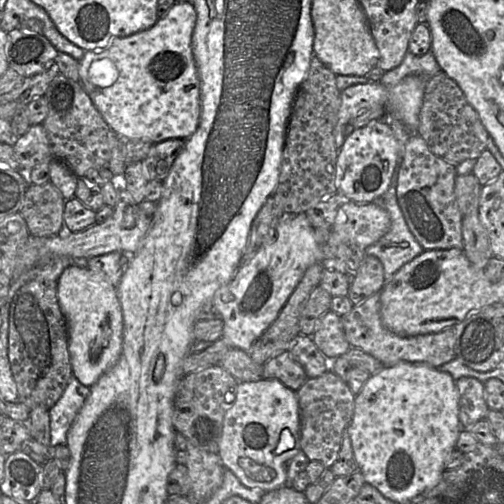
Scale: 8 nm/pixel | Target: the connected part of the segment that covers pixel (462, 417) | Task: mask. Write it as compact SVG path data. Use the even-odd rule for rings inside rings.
M461 377L456 380L459 398L459 421L463 429L485 419L489 410L484 385L473 377Z

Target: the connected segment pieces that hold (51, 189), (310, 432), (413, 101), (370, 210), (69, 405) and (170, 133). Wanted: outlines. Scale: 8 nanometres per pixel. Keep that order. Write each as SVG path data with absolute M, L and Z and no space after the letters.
M50 182L30 184L19 213L31 235L46 237L58 234L63 228L65 199Z
M332 370L319 377L308 378L296 393L300 414L300 448L310 461L320 461L330 468L338 458L343 431L351 422L355 395Z
M410 75L403 78L394 86L384 86L381 82L369 82L352 85L340 93L341 104L338 111L337 122L334 128L335 145L339 150L345 141L345 128L351 120L362 110L372 106L382 106L385 109L383 118L389 124L390 119L396 119L404 123L412 133L416 133L419 126L420 110L428 79L418 75Z
M345 200L329 232L328 245L356 245L365 250L390 228L390 216L378 202L356 203Z
M72 374L63 394L49 409L50 444L52 447L66 445L68 430L89 393L90 388L81 384Z
M175 2L168 13L159 18L151 28L130 36L113 38L103 48L85 51L82 59L79 60L79 82L102 118L121 139L149 141L155 144L168 139L187 140L196 131L200 117L200 85L192 52L192 36L196 25L196 15L195 8L191 2Z

